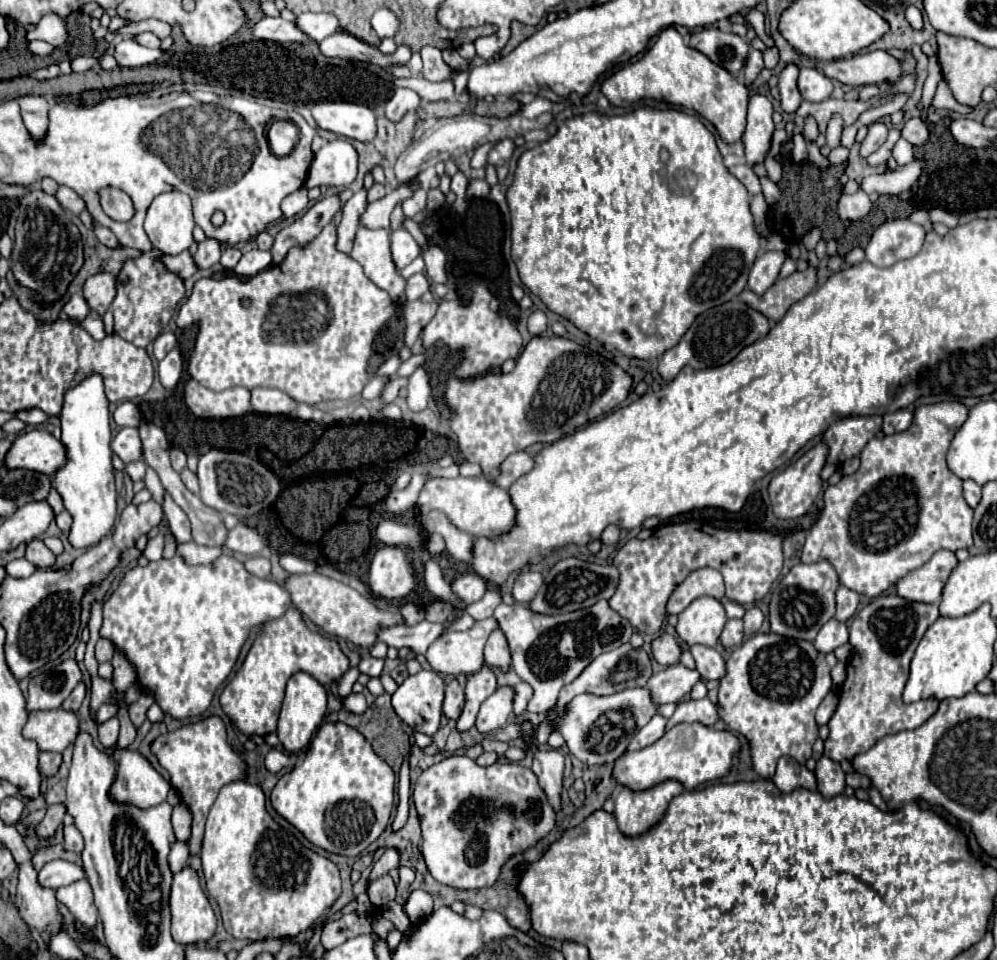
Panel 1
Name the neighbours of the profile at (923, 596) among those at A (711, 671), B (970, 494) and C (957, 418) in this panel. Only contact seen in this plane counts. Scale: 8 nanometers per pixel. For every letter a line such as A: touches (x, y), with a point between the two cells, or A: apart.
A: apart
B: apart
C: touches (923, 563)

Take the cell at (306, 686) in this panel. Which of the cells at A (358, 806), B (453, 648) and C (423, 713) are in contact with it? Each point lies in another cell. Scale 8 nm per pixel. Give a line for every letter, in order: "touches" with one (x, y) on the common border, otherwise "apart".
A: touches (313, 737)
B: apart
C: apart

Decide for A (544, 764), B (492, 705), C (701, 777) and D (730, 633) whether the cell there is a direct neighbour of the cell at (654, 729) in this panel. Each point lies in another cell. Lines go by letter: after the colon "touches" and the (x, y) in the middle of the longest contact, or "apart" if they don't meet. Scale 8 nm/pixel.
A: apart
B: apart
C: touches (648, 744)
D: apart

